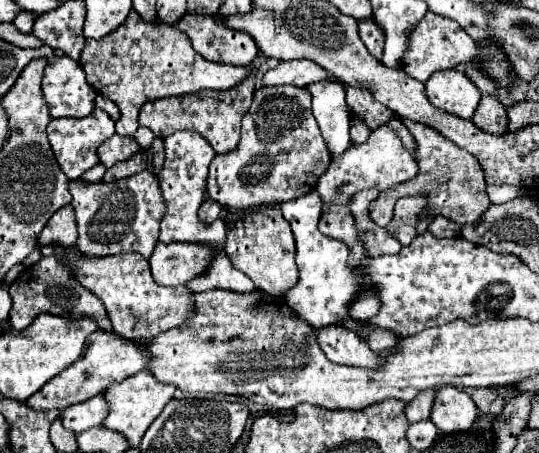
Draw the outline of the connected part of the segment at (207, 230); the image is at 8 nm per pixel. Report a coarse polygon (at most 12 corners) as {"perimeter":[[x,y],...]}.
{"perimeter":[[199,132],[165,138],[157,176],[161,242],[225,244],[223,220],[197,218],[213,148]]}

